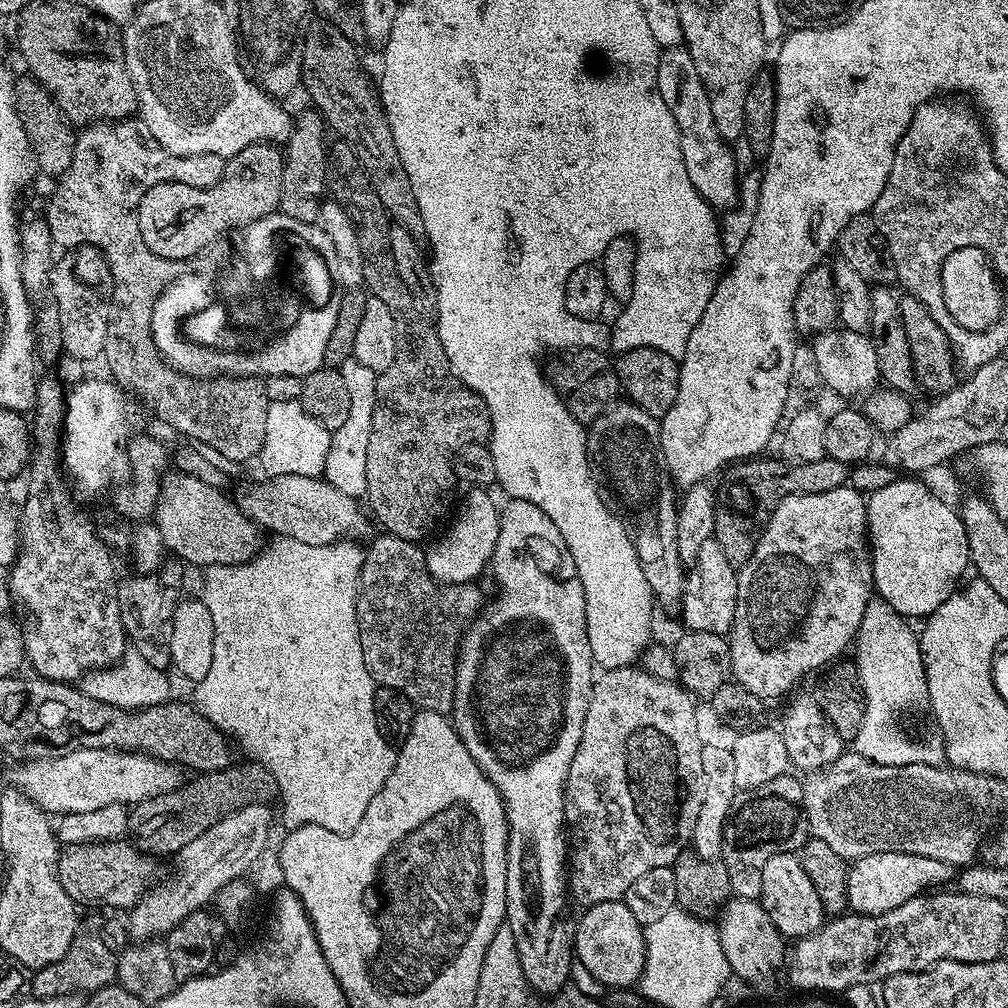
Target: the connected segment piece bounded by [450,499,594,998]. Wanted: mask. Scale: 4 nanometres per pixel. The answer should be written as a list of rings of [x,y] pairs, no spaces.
[[[525,500],[507,501],[508,505],[503,505],[500,514],[500,533],[498,534],[498,542],[494,546],[494,554],[492,555],[492,563],[490,565],[490,572],[496,575],[496,580],[500,583],[500,592],[504,596],[500,596],[496,600],[496,608],[488,608],[479,613],[476,619],[472,621],[469,629],[464,634],[464,639],[460,641],[460,655],[456,661],[456,681],[454,682],[454,702],[452,703],[452,710],[450,719],[452,721],[452,729],[458,734],[458,738],[462,738],[462,742],[466,746],[466,750],[470,750],[470,758],[474,758],[474,762],[482,770],[482,774],[486,774],[486,778],[498,790],[498,794],[504,803],[504,813],[508,819],[508,857],[506,858],[506,922],[510,926],[510,930],[514,934],[514,942],[518,950],[518,958],[522,966],[522,974],[526,978],[529,988],[533,993],[539,994],[541,997],[548,998],[553,994],[559,993],[561,989],[569,983],[568,975],[572,972],[572,964],[574,968],[574,924],[568,916],[564,913],[564,907],[570,904],[570,893],[568,891],[568,882],[566,879],[566,865],[568,862],[568,841],[566,839],[566,825],[564,823],[564,787],[566,786],[566,778],[570,774],[570,762],[574,758],[574,750],[578,750],[578,742],[582,738],[582,722],[586,722],[586,710],[590,702],[590,694],[592,693],[592,681],[594,679],[594,661],[592,658],[592,651],[590,650],[590,642],[586,634],[586,598],[584,597],[584,587],[576,573],[574,566],[574,558],[570,554],[570,550],[566,546],[566,542],[562,538],[562,534],[558,534],[558,526],[554,526],[554,522],[550,522],[550,518],[546,518],[546,514],[542,510],[538,510],[538,506],[534,506]]]

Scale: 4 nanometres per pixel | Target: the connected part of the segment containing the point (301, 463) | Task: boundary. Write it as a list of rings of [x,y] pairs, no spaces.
[[[271,402],[266,421],[266,436],[262,442],[258,463],[269,477],[315,476],[319,477],[326,466],[326,454],[332,437],[310,414],[306,414],[300,402]]]

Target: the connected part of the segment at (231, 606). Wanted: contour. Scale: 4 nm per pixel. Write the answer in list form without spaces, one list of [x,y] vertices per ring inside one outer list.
[[[276,536],[261,551],[255,560],[246,564],[222,566],[215,564],[204,570],[204,592],[202,595],[206,609],[210,610],[211,621],[214,622],[214,654],[210,670],[206,678],[194,684],[196,700],[194,707],[214,726],[218,726],[245,752],[249,761],[264,760],[276,776],[280,776],[280,784],[284,784],[284,796],[288,796],[287,820],[292,824],[304,824],[304,820],[316,820],[316,824],[328,824],[328,828],[352,828],[356,820],[360,820],[360,812],[364,812],[364,804],[372,800],[372,792],[380,788],[380,780],[386,779],[396,761],[397,749],[389,744],[378,730],[378,722],[374,718],[372,703],[376,697],[377,683],[362,654],[362,642],[358,634],[356,621],[356,598],[360,582],[360,567],[364,565],[365,549],[359,548],[356,542],[337,542],[326,546],[306,546],[306,542],[298,542],[294,538]]]

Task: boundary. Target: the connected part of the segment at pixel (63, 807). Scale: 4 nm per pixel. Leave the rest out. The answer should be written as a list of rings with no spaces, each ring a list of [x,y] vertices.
[[[79,748],[65,756],[49,756],[25,761],[25,766],[15,770],[12,782],[24,796],[39,804],[44,812],[52,816],[60,816],[65,812],[86,814],[86,810],[102,810],[115,804],[135,806],[144,800],[174,791],[182,784],[181,769],[177,765],[156,756],[145,756],[143,752],[119,752],[117,748]]]

